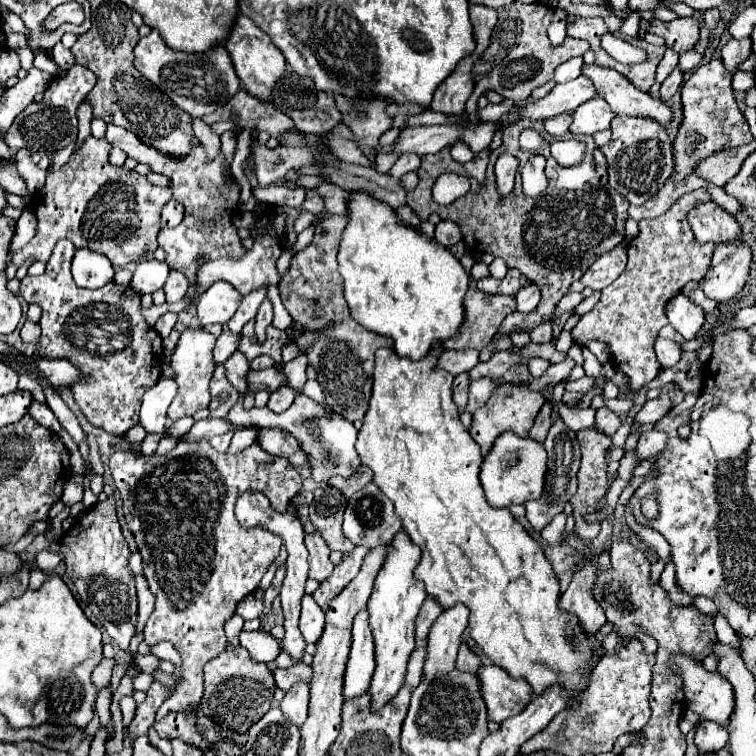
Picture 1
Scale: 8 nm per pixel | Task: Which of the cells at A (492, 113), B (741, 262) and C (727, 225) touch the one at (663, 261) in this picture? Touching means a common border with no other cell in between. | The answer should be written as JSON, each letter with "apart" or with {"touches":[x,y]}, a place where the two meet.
{"A":"apart","B":{"touches":[709,264]},"C":{"touches":[691,226]}}

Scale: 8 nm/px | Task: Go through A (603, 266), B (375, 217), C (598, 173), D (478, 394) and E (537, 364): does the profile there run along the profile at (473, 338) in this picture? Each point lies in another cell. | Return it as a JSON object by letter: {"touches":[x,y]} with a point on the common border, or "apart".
{"A":"apart","B":{"touches":[463,322]},"C":{"touches":[498,328]},"D":"apart","E":"apart"}

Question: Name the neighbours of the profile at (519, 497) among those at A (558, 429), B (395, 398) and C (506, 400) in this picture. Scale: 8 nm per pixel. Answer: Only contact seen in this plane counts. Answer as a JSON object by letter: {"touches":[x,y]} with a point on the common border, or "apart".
{"A":{"touches":[544,476]},"B":{"touches":[483,490]},"C":{"touches":[504,433]}}

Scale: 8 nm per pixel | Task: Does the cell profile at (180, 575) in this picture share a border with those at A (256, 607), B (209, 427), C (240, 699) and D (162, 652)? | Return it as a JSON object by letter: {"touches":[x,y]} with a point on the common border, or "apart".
{"A":{"touches":[244,597]},"B":{"touches":[194,441]},"C":{"touches":[203,676]},"D":{"touches":[178,652]}}

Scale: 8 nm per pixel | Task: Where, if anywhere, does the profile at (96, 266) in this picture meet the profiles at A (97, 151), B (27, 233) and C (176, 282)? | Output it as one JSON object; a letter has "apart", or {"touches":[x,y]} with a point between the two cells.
{"A":{"touches":[100,254]},"B":"apart","C":"apart"}

